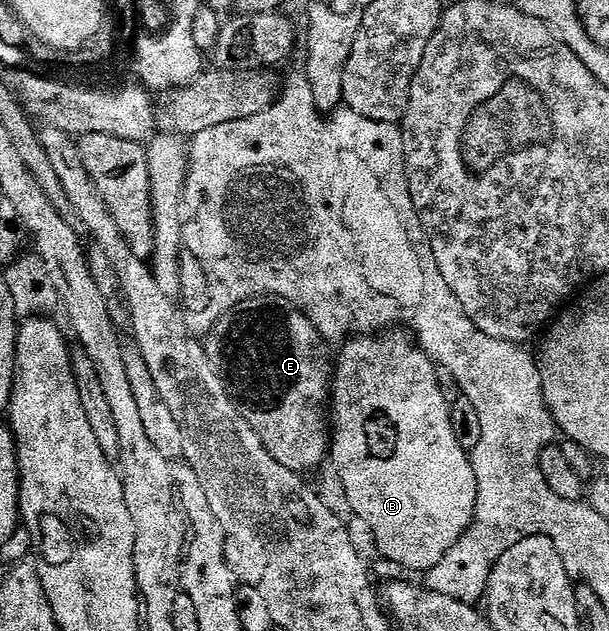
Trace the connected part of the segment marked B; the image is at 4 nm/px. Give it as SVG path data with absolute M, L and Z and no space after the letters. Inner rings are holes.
M394 328L381 336L354 336L341 347L342 355L337 355L332 379L332 437L330 440L329 461L334 461L334 470L342 481L342 490L346 493L346 502L358 513L358 518L374 533L374 542L378 550L390 562L403 566L406 570L422 570L428 572L464 536L464 532L472 524L474 509L478 499L478 485L474 469L470 463L470 454L460 444L456 444L456 436L452 433L450 404L444 402L440 392L434 362L424 353L421 346L405 329Z

